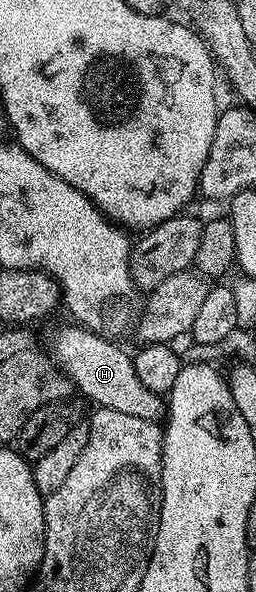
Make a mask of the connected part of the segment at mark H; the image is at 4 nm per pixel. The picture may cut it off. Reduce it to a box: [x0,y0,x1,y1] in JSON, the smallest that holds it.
[48,323,168,423]

